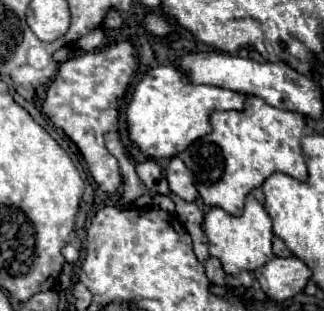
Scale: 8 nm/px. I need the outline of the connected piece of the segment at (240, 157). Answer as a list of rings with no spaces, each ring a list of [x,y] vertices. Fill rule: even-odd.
[[[248,96],[244,110],[214,110],[210,114],[212,132],[196,140],[184,154],[184,164],[192,170],[196,188],[208,206],[240,214],[244,198],[258,188],[270,174],[284,172],[298,180],[306,180],[306,162],[300,148],[304,118],[296,112],[280,110],[266,104],[262,98]]]

